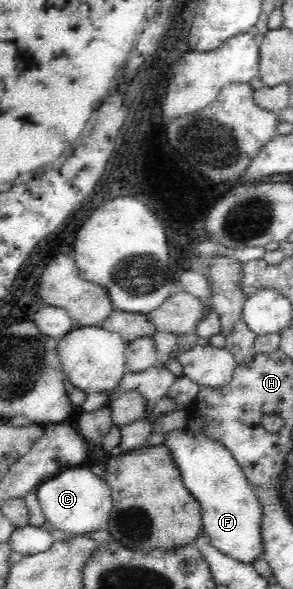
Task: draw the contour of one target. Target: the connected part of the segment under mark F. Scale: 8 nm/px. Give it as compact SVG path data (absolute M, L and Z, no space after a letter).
M187 426L183 428L179 435L175 435L175 432L168 432L166 436L168 436L168 440L163 444L169 447L171 457L173 457L175 465L179 467L179 473L181 473L184 486L200 505L202 511L202 530L211 537L211 544L223 554L243 564L252 565L263 554L263 539L261 538L260 525L262 512L259 499L257 499L257 495L253 491L253 486L249 484L239 463L221 443L211 441L203 436L193 437L188 432Z

